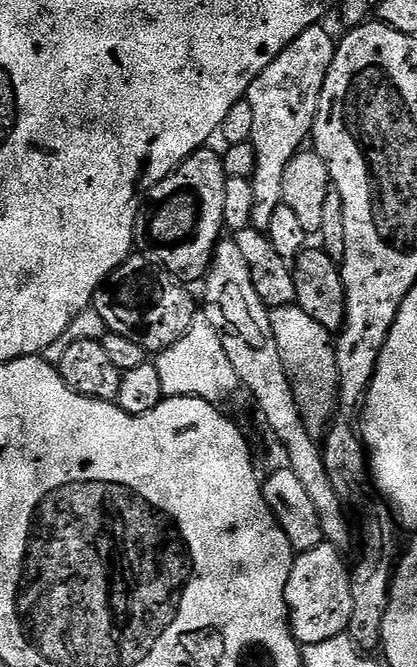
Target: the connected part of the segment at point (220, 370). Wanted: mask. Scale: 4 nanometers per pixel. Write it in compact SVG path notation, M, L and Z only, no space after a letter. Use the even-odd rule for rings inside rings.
M202 312L197 313L191 322L190 330L174 346L157 355L155 365L161 375L165 397L190 396L222 404L222 401L240 390L236 371L221 345L220 333Z

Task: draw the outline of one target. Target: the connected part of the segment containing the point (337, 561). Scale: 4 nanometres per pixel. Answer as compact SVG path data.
M325 541L314 550L301 552L293 559L290 579L286 584L286 604L292 633L297 643L302 646L328 641L330 638L343 635L347 631L353 599L350 593L351 569L343 556L345 555L341 549Z

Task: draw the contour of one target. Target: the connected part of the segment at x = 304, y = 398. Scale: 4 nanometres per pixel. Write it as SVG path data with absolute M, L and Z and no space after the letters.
M297 304L275 309L274 327L278 354L292 381L292 392L300 407L304 425L310 430L327 429L336 410L338 394L338 364L333 333L318 326L318 322L314 322L314 318L310 318L310 314L306 314L306 310Z

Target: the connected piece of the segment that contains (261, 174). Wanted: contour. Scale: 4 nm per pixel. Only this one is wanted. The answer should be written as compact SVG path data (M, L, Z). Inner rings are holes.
M324 26L307 28L254 78L248 88L247 102L250 110L254 110L254 130L251 146L256 155L256 165L250 177L254 190L254 214L251 227L260 232L267 232L270 218L274 210L284 203L282 198L282 174L286 174L286 166L290 166L290 158L305 147L312 134L312 123L318 114L318 98L322 94L322 86L326 82L326 74L330 70L330 62L334 62L337 41L332 40Z

